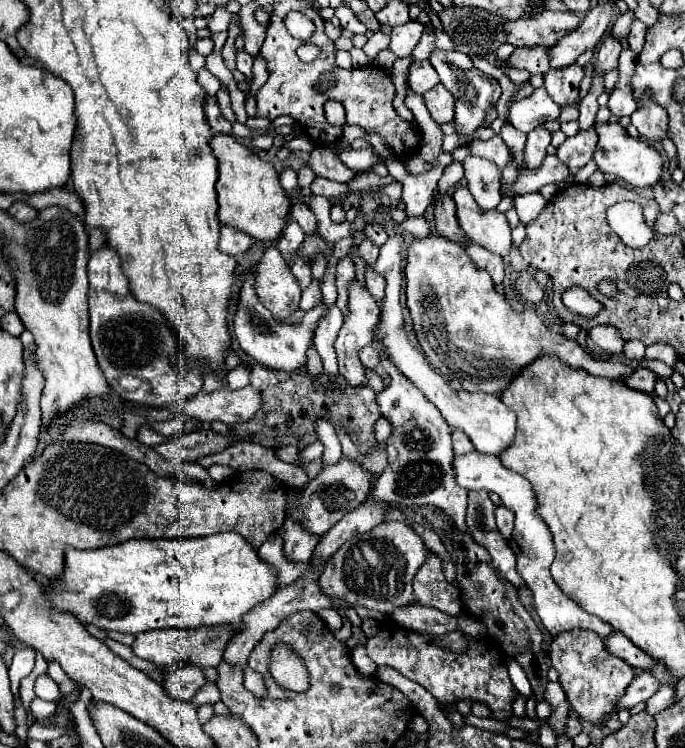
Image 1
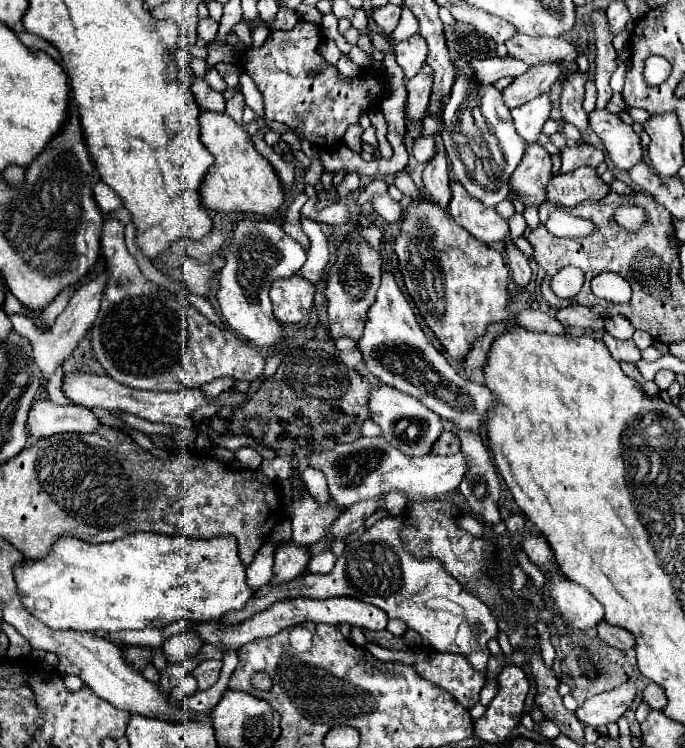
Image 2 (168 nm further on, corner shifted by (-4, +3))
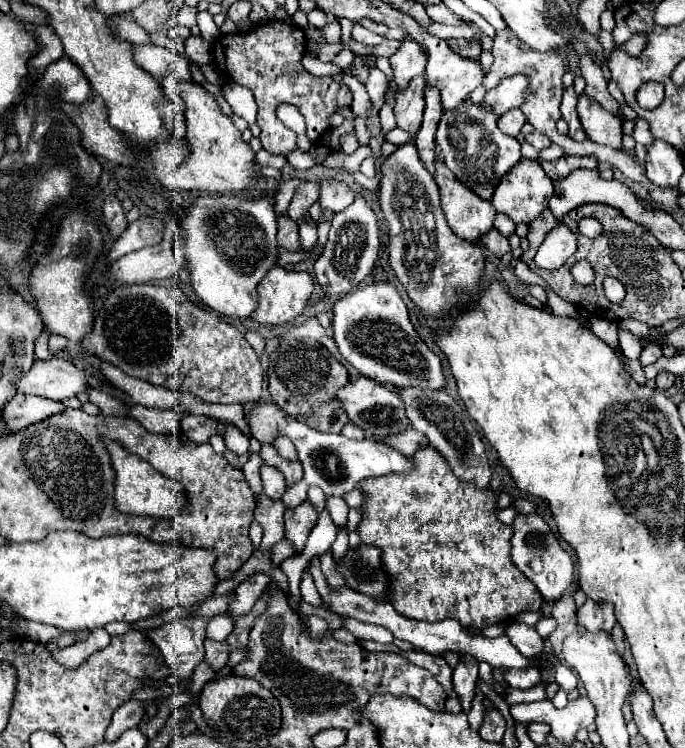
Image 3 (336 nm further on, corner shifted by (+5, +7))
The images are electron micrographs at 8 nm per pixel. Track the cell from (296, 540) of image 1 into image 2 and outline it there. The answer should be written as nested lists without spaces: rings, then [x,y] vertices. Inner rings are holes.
[[[291,541],[279,545],[275,549],[273,579],[269,581],[269,585],[281,585],[281,583],[287,583],[287,581],[295,579],[297,575],[303,573],[307,563],[309,563],[307,547],[299,547],[295,543],[291,543]]]

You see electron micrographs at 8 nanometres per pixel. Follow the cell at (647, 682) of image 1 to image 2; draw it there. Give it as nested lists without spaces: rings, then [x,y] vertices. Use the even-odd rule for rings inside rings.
[[[627,681],[623,685],[619,685],[617,689],[599,693],[591,699],[587,699],[577,711],[577,719],[585,725],[591,727],[601,727],[601,725],[609,725],[609,723],[617,723],[617,719],[631,707],[631,701],[637,693],[635,683]]]

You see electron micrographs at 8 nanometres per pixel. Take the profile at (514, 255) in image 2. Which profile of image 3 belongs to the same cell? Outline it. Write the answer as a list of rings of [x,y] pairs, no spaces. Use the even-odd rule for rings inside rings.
[[[490,229],[486,235],[480,237],[480,241],[482,241],[482,245],[484,245],[490,253],[494,253],[496,257],[502,257],[502,255],[506,255],[508,251],[512,251],[510,245],[508,245],[508,239],[506,239],[504,235],[500,235],[496,229]]]

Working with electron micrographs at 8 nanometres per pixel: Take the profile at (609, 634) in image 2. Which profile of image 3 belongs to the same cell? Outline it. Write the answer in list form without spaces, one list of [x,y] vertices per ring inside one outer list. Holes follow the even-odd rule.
[[[588,599],[578,609],[578,623],[582,627],[586,627],[588,631],[606,631],[606,633],[610,633],[612,627],[616,625],[616,615],[614,615],[612,603],[598,605],[592,599]]]

